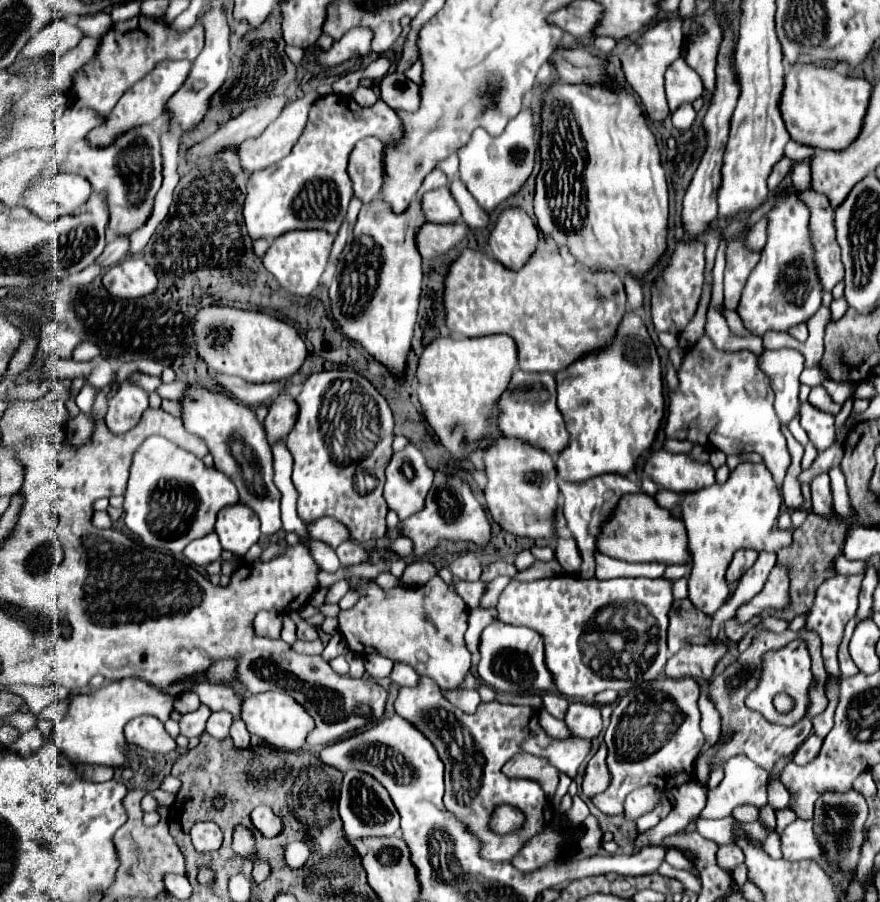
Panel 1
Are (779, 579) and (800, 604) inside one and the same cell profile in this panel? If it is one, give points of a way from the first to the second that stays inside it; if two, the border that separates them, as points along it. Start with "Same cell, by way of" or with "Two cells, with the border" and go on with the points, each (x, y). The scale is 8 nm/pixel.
Two cells, with the border (735, 617), (739, 623), (746, 623), (749, 619), (760, 615), (763, 611), (788, 608), (791, 603), (790, 575), (786, 567), (777, 565)

